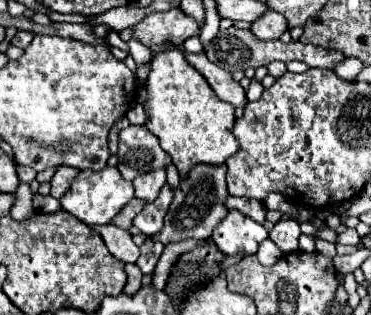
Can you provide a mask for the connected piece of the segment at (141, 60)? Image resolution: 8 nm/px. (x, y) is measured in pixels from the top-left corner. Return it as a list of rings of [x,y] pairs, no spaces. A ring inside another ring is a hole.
[[[134,38],[130,39],[128,46],[130,49],[129,53],[138,67],[151,61],[152,55],[150,48],[144,46],[137,40],[134,40]]]

